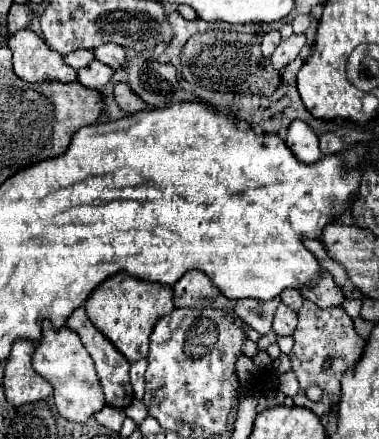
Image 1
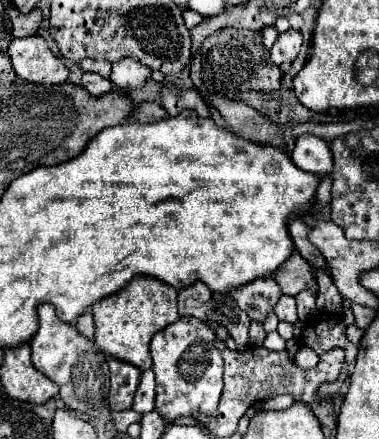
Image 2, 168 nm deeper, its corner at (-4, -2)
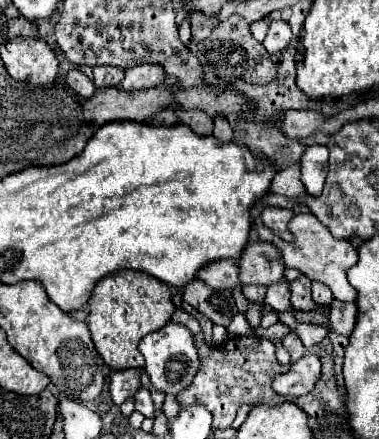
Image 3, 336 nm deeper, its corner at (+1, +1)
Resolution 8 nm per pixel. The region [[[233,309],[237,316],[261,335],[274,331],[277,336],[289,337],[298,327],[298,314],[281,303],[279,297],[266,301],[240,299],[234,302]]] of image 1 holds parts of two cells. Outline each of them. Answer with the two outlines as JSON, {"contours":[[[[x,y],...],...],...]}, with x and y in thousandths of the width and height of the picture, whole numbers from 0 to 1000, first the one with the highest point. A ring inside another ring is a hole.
{"contours":[[[[736,677],[702,686],[633,681],[617,688],[615,704],[660,747],[670,747],[681,761],[699,763],[718,754],[720,724],[736,692],[741,692]]],[[[749,690],[734,695],[720,724],[718,754],[731,765],[763,768],[773,765],[776,754],[784,752],[789,720],[778,706],[768,706]]]]}

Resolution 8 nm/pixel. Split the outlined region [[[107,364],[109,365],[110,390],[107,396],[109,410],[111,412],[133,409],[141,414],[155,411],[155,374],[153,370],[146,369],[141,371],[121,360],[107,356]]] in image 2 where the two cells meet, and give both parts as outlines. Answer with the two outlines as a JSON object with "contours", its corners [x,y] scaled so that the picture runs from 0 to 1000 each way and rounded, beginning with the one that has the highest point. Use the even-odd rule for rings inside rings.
{"contours":[[[[282,811],[290,888],[282,902],[293,938],[348,932],[354,900],[369,875],[375,845],[348,829]]],[[[404,843],[375,845],[369,875],[354,900],[348,932],[372,943],[409,936],[409,852]]]]}

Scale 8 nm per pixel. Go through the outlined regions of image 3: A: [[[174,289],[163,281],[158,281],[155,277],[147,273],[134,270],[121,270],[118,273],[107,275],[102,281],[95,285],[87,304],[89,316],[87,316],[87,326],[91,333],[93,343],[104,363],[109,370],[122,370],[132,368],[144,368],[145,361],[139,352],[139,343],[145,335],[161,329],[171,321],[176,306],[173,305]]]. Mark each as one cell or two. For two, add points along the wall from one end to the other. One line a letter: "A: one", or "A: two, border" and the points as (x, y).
A: one

